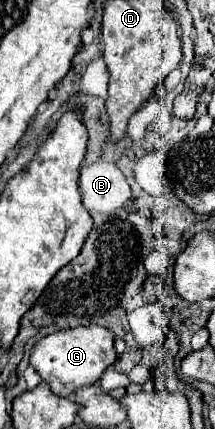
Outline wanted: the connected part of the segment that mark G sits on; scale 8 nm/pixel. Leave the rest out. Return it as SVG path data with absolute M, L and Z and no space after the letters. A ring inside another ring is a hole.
M78 326L72 330L60 330L50 336L44 336L34 344L30 356L30 364L58 396L72 396L78 388L98 382L100 376L116 360L118 354L114 350L114 334L102 326Z

